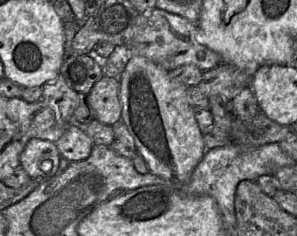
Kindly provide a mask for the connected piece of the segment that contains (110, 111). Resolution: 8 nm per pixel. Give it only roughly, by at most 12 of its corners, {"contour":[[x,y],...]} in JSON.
{"contour":[[104,75],[87,95],[95,119],[121,120],[119,79]]}

